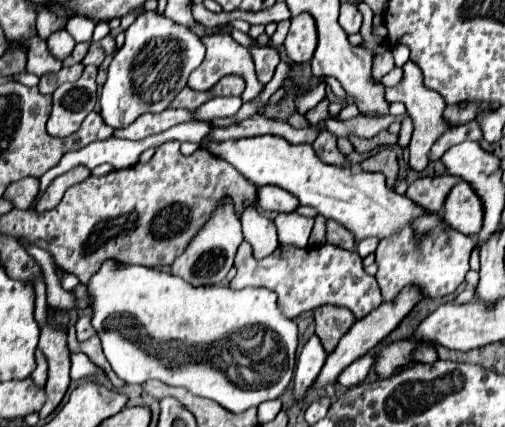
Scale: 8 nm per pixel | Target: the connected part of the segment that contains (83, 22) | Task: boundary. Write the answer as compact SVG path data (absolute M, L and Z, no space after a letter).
M72 16L68 18L66 30L72 34L72 38L76 42L90 42L92 40L92 30L94 30L94 22L84 18L84 16Z

